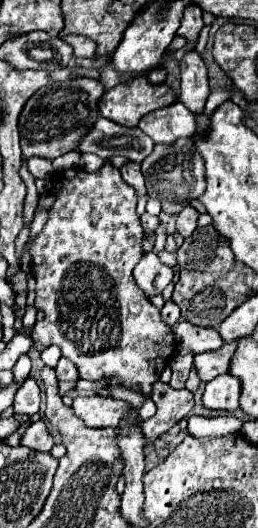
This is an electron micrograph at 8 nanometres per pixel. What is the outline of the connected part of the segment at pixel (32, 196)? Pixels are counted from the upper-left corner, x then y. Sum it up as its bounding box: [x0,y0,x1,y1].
[21,165,39,225]

